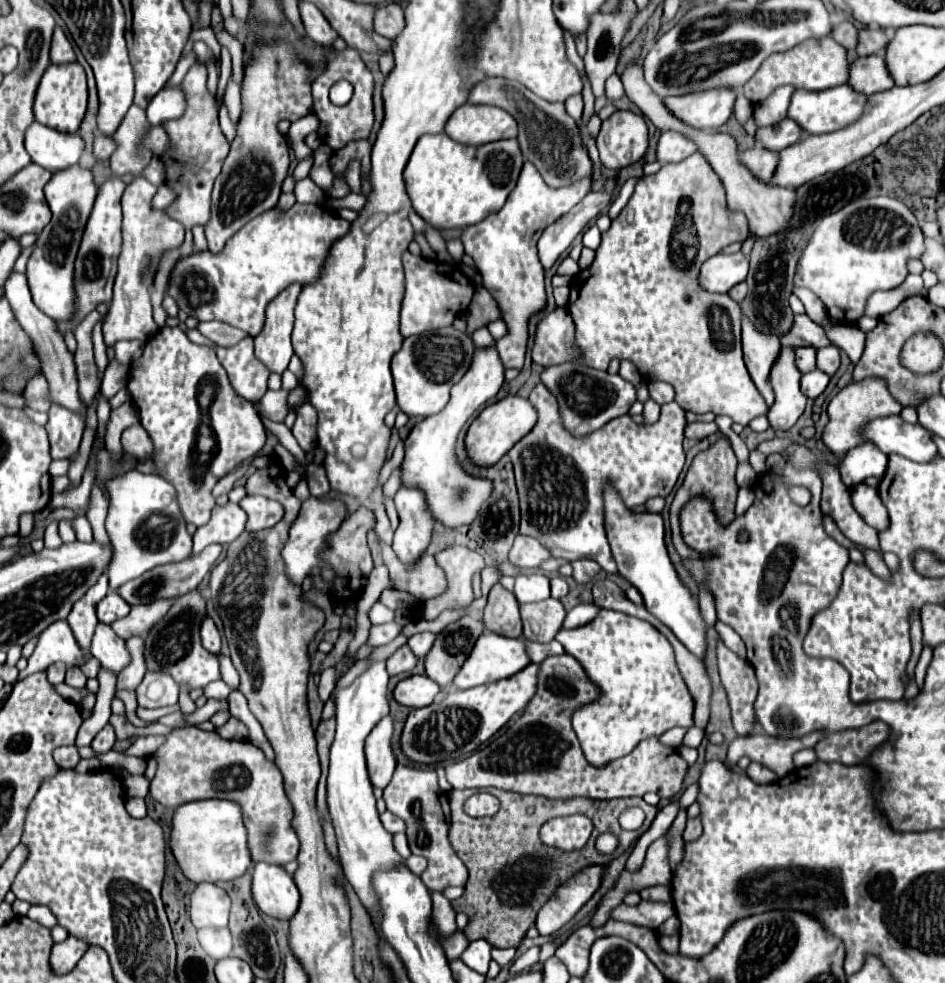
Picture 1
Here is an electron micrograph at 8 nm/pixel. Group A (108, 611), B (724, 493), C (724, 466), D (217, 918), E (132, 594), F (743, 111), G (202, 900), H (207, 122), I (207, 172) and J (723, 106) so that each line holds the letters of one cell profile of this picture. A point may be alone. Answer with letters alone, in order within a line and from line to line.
A
B C
D G
E
F
H I
J

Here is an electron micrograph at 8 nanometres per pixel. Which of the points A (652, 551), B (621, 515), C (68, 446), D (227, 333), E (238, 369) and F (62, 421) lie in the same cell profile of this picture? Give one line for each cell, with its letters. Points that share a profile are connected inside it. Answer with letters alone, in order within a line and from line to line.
A B
C F
D
E

